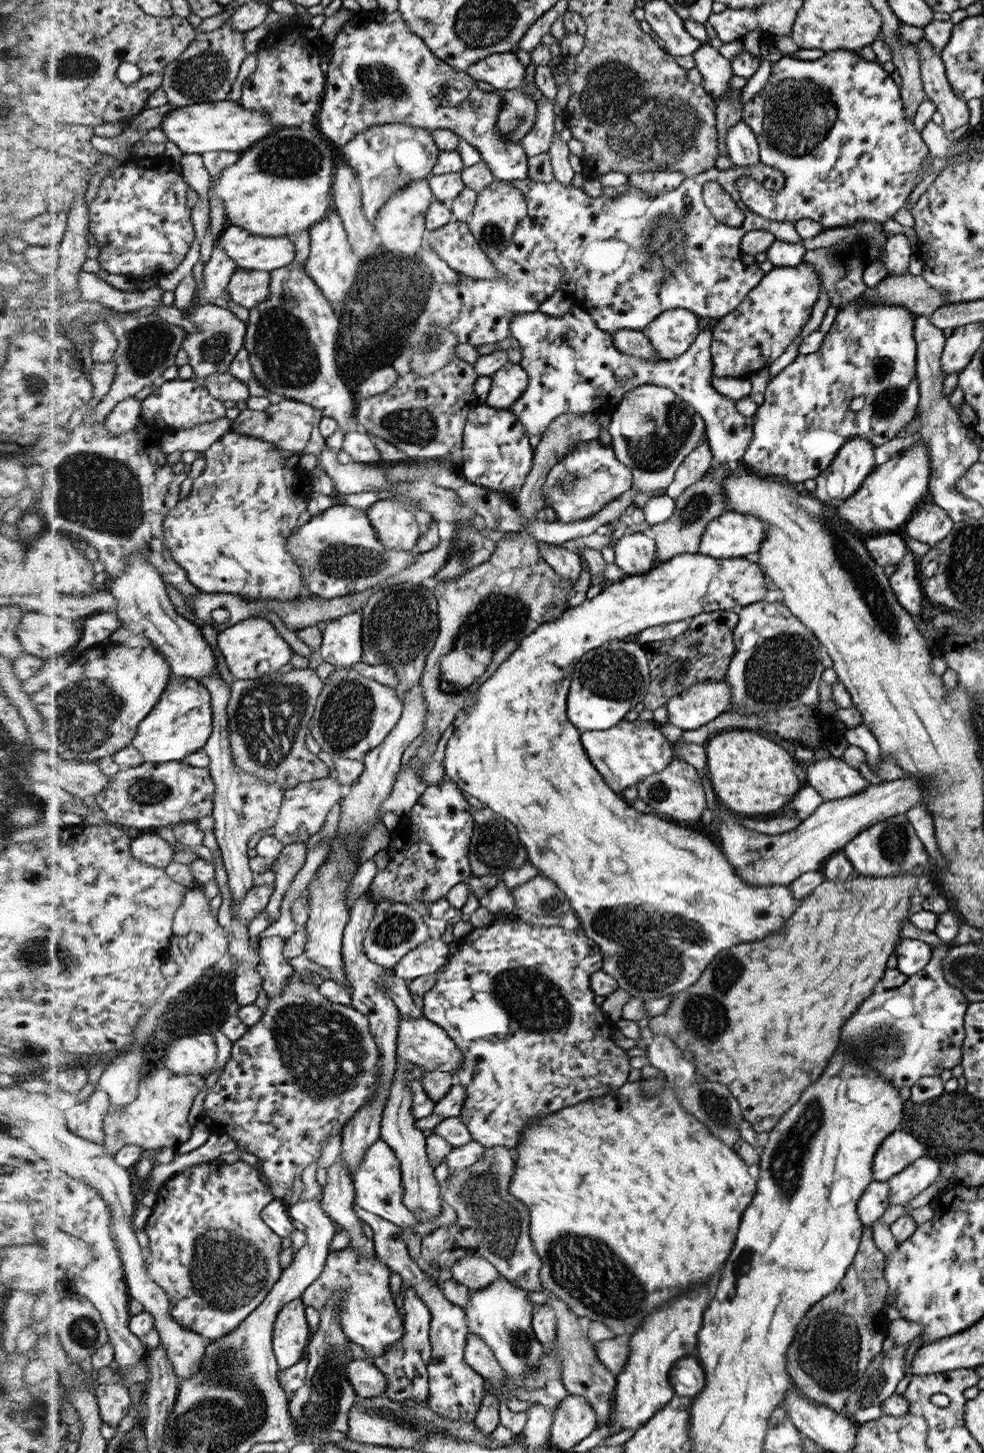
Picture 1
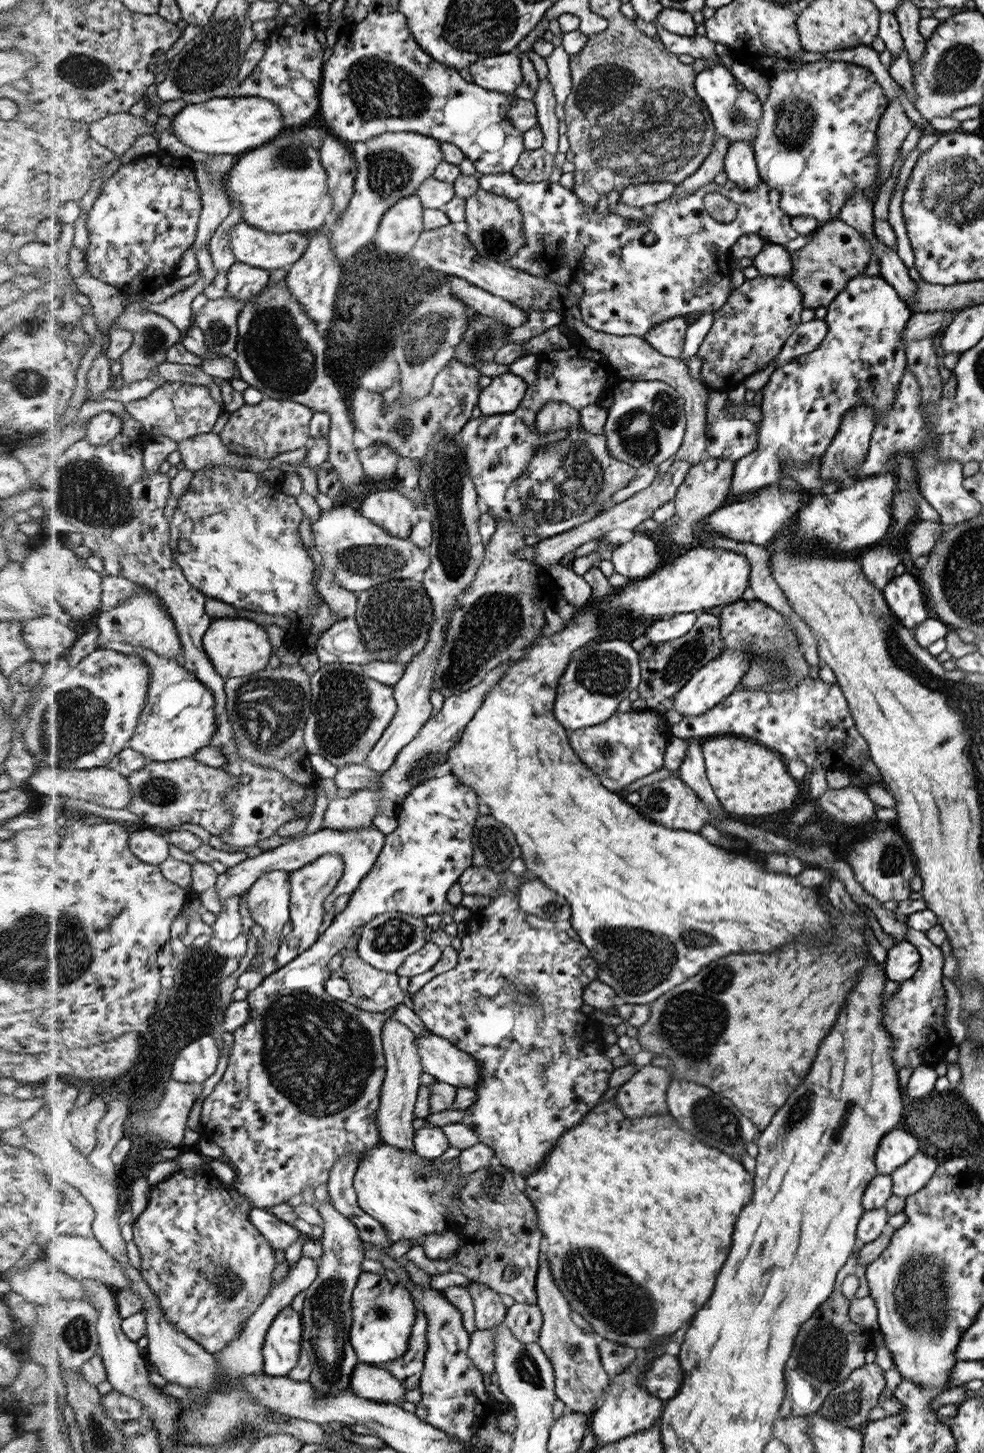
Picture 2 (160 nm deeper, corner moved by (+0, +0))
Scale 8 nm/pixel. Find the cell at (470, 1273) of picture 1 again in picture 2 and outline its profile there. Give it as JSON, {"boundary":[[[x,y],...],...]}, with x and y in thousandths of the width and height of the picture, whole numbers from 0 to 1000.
{"boundary":[[[478,881],[474,885],[481,893],[483,915],[490,915],[509,910],[513,906],[515,900],[511,898],[510,891],[504,889],[499,885],[488,888],[486,883],[487,882]]]}

